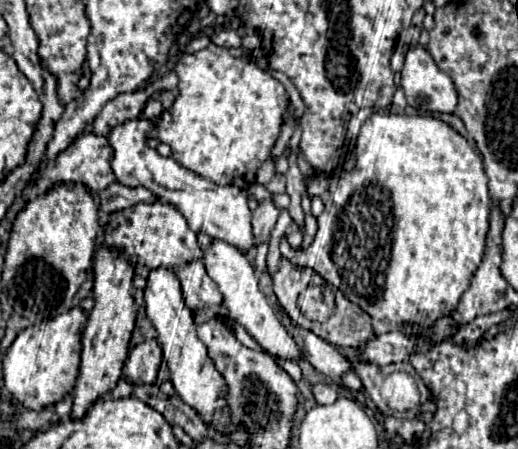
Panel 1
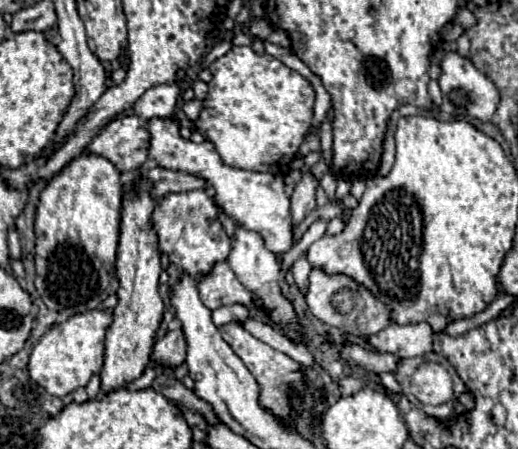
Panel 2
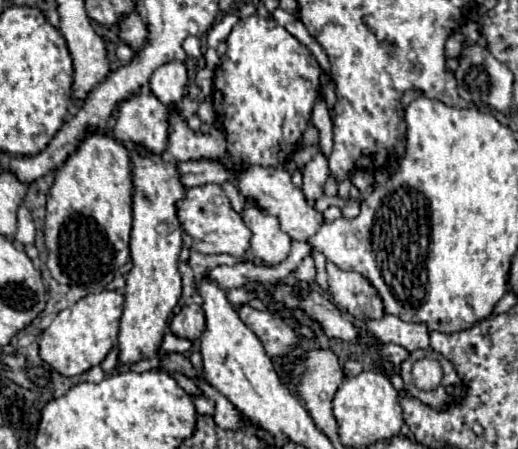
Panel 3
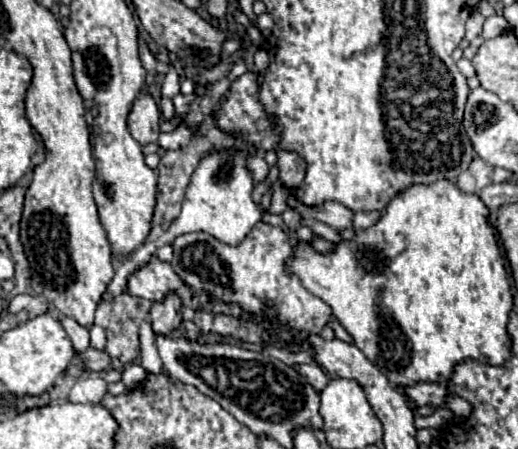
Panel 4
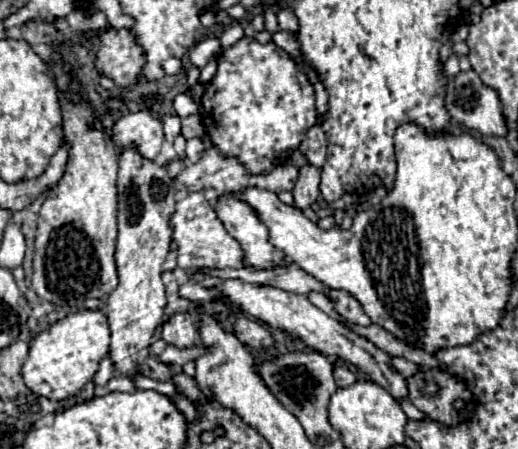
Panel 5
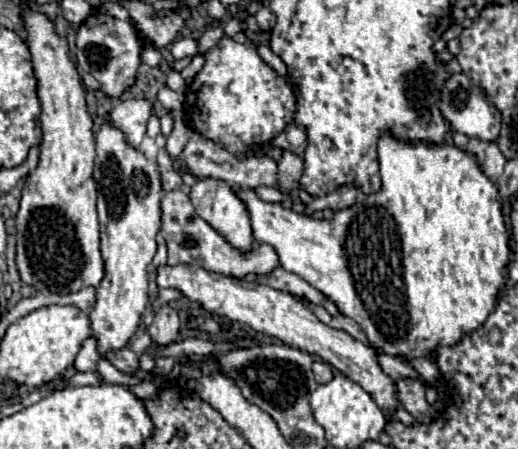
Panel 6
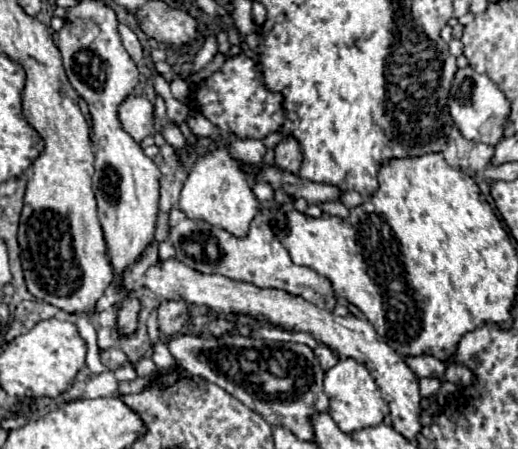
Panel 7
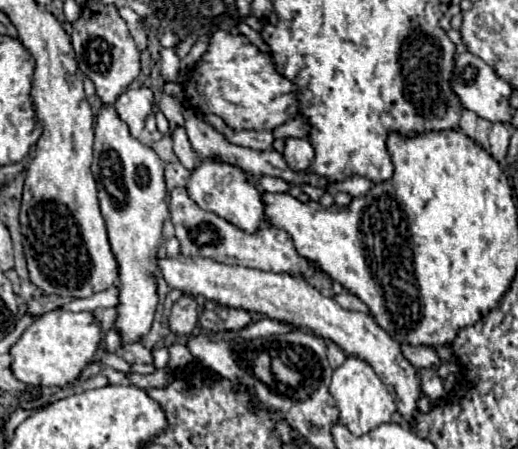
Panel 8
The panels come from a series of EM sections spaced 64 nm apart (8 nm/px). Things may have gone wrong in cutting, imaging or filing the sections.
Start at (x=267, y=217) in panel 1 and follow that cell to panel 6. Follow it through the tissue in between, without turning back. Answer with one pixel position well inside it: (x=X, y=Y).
(x=290, y=167)

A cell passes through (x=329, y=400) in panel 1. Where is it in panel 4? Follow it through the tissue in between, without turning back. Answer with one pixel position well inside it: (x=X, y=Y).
(x=315, y=375)

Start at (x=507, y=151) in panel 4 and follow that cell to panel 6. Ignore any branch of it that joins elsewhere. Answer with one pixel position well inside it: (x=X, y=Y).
(x=467, y=108)

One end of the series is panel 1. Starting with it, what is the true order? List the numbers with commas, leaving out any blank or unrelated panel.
1, 2, 3, 5, 6, 8, 7, 4

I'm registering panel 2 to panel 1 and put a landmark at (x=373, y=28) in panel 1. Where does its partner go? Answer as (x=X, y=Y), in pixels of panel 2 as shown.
(x=405, y=25)

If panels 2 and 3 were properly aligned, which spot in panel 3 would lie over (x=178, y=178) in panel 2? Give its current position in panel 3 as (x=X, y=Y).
(x=191, y=172)

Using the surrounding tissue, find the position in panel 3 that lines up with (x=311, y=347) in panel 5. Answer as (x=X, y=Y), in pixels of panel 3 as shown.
(x=322, y=337)

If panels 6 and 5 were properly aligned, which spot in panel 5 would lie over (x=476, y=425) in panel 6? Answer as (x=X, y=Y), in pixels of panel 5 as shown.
(x=505, y=428)

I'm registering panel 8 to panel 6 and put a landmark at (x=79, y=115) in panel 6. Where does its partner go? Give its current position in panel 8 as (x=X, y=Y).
(x=77, y=112)

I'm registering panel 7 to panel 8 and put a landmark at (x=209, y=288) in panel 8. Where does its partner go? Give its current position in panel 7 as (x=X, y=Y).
(x=197, y=297)

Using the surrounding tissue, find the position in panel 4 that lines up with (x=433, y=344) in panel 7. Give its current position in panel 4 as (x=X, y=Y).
(x=421, y=370)

